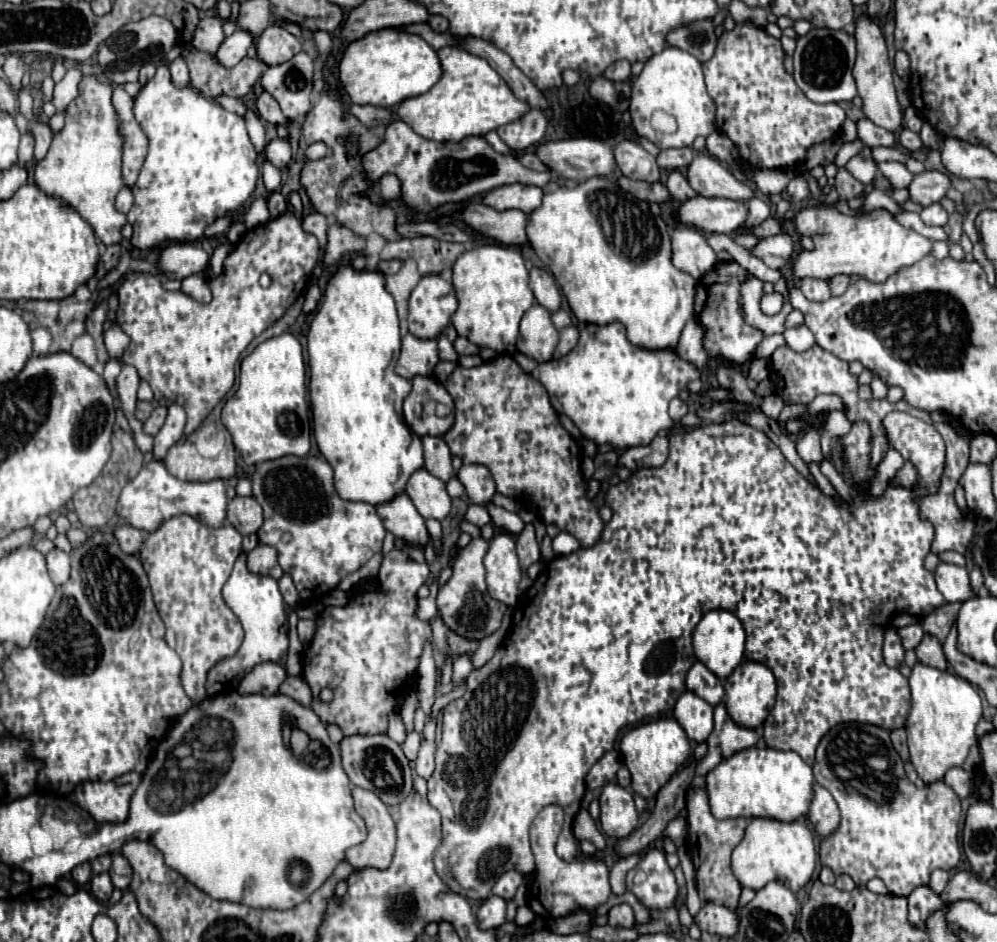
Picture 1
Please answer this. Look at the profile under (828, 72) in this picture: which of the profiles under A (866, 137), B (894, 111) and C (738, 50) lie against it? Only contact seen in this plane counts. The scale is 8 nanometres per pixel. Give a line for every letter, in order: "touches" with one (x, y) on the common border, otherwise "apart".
A: apart
B: touches (854, 64)
C: touches (809, 98)

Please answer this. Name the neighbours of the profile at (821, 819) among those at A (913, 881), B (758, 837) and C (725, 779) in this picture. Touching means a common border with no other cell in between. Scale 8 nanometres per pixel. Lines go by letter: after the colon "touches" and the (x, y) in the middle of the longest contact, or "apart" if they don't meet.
A: touches (837, 808)
B: touches (811, 827)
C: touches (811, 800)

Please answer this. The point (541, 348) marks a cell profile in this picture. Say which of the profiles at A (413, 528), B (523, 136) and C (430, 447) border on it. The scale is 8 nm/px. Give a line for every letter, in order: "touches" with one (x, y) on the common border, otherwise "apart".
A: apart
B: apart
C: apart

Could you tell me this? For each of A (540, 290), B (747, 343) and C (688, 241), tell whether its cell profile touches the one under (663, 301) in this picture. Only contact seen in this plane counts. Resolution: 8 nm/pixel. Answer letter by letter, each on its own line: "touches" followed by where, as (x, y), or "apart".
A: touches (556, 284)
B: touches (695, 297)
C: touches (673, 263)

